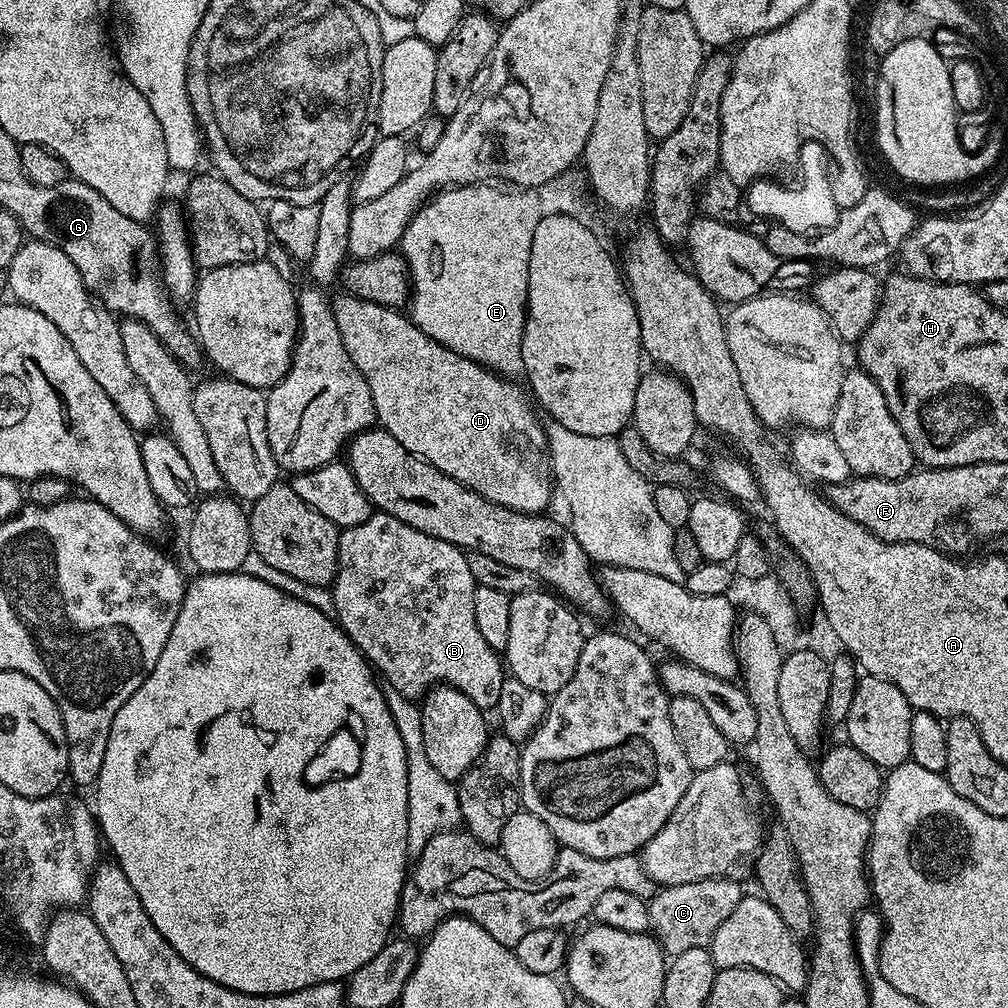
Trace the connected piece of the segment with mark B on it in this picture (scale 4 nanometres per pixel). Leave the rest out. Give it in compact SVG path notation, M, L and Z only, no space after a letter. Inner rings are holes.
M376 510L370 518L366 518L366 522L341 531L336 579L330 589L335 619L341 630L351 638L382 679L390 682L400 694L420 698L437 684L449 684L466 694L466 698L470 698L470 702L477 704L481 710L492 710L502 694L506 668L501 653L495 652L478 631L478 622L474 618L476 586L467 555L461 549Z

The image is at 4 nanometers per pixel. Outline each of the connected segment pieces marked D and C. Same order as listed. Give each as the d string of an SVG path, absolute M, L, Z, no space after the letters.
M351 294L333 295L331 301L334 322L338 322L338 331L342 334L342 346L346 346L350 362L358 366L358 374L366 378L366 386L370 386L370 398L374 398L379 427L398 438L410 454L422 458L442 470L442 474L465 484L498 506L533 514L547 509L544 507L551 502L552 492L554 496L549 473L545 469L544 473L539 462L528 453L531 444L545 443L544 429L532 413L533 405L528 405L520 397L511 379L434 342L434 338L422 334L422 330L418 330L418 326L403 311Z
M699 880L682 886L661 887L648 901L651 935L669 957L686 954L686 950L708 948L718 926L730 918L742 895L741 885L734 880Z

